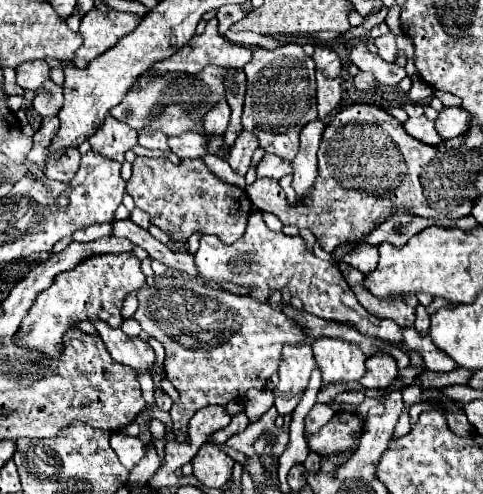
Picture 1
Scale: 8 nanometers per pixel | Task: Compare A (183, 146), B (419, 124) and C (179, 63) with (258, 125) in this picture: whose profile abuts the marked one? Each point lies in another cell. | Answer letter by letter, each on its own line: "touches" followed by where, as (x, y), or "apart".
A: apart
B: apart
C: touches (250, 57)

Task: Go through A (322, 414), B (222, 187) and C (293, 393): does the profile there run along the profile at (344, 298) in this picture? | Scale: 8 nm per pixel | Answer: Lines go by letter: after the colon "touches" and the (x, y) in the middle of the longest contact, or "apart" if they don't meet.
A: apart
B: touches (234, 241)
C: apart

